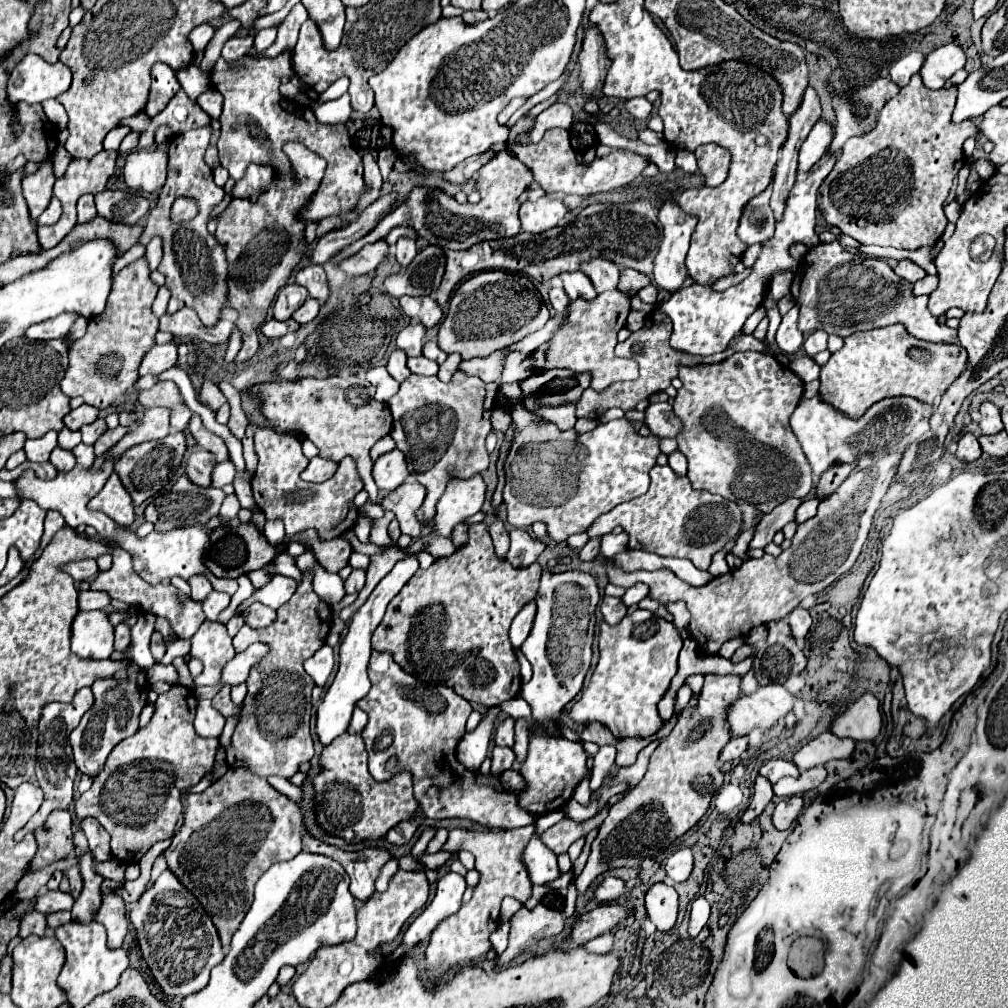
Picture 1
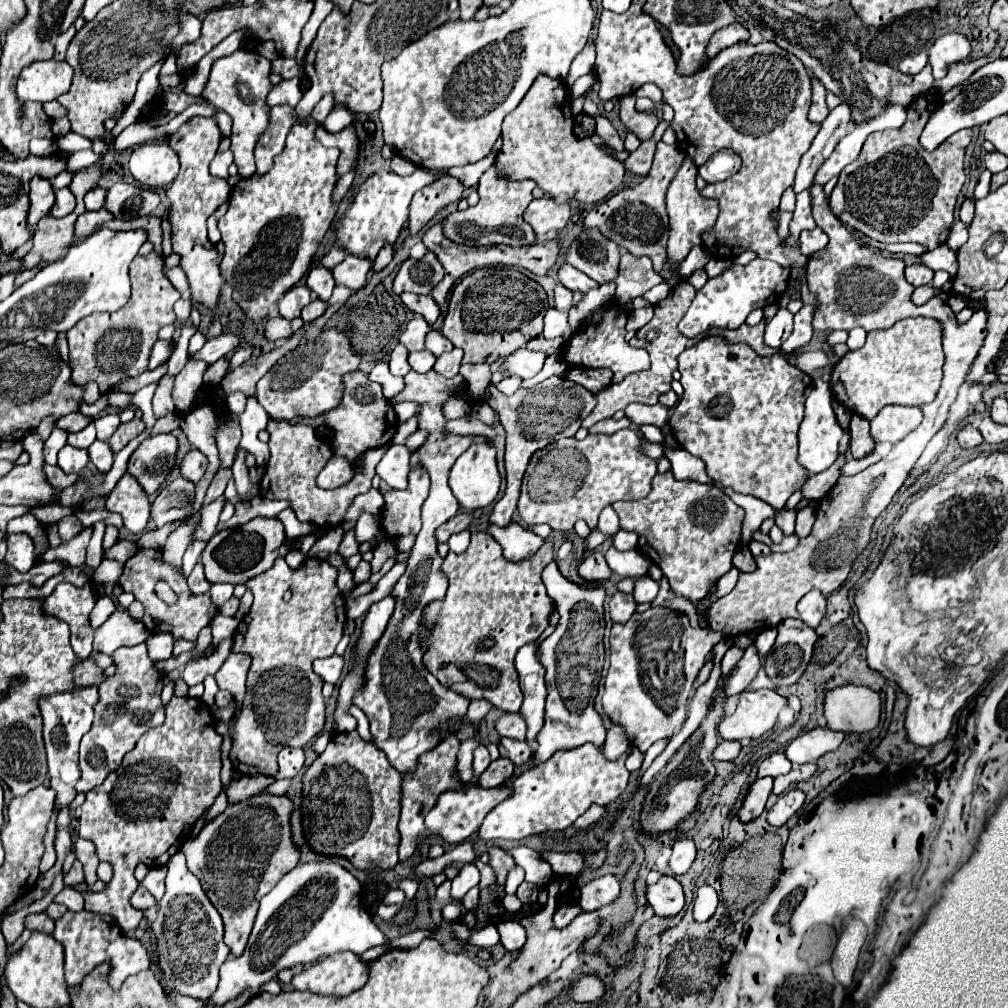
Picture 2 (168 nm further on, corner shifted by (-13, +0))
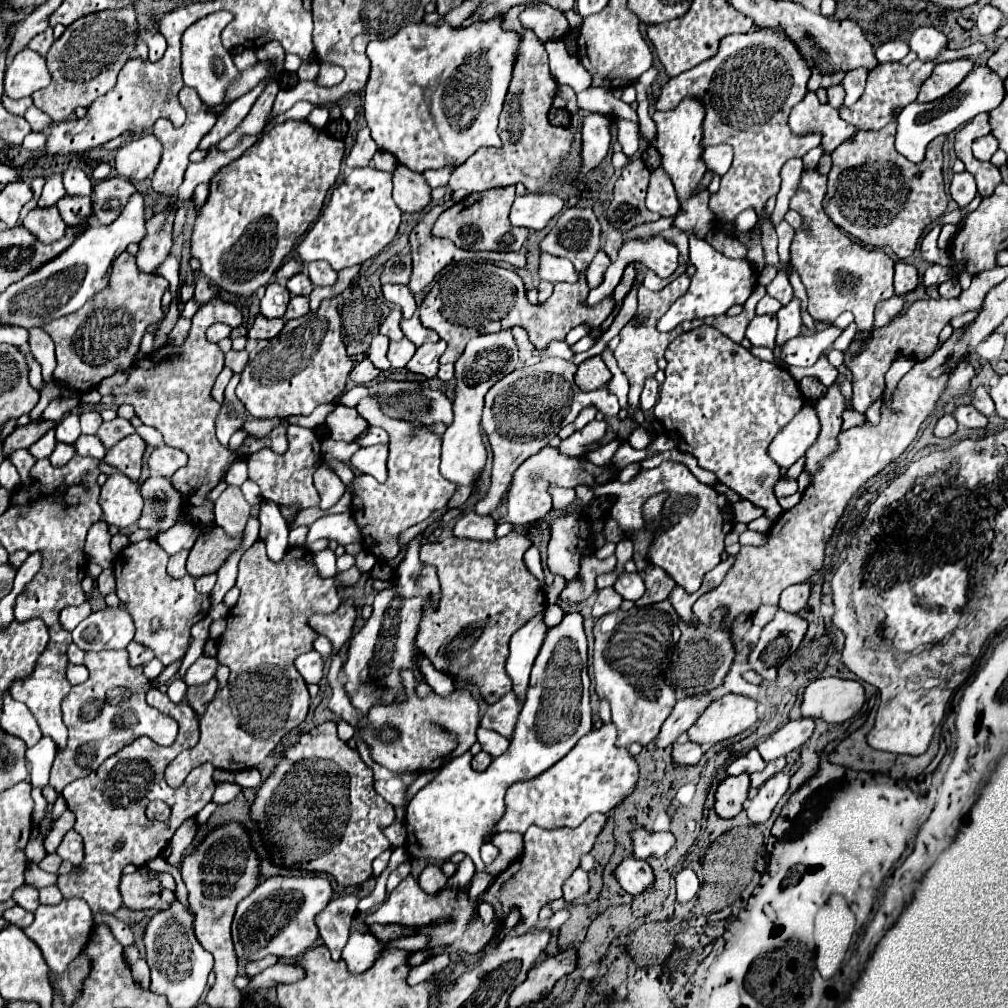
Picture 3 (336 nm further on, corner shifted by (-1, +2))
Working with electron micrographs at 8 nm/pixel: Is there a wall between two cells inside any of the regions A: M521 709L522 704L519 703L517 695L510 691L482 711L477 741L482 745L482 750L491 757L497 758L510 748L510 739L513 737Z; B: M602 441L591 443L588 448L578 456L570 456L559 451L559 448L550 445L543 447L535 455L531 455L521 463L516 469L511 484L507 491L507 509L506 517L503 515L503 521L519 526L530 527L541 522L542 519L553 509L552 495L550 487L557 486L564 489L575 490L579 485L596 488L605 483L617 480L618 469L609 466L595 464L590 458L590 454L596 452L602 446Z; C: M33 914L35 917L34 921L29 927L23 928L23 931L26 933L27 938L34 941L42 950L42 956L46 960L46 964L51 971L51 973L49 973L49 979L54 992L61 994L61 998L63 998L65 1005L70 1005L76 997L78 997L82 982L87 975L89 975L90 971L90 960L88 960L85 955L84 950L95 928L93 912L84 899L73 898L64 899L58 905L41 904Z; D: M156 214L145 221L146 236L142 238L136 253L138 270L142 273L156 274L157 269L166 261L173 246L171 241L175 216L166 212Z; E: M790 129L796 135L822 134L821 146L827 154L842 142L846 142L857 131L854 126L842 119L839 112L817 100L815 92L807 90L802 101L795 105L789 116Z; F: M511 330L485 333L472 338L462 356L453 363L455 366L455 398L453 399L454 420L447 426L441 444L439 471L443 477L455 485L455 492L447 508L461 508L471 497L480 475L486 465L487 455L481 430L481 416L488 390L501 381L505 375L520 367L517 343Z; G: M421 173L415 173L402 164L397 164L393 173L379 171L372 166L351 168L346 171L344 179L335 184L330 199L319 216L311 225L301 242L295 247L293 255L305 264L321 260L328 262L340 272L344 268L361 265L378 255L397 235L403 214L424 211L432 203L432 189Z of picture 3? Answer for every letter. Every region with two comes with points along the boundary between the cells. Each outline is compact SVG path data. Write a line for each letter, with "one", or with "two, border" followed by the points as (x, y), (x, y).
A: two, border (479, 727), (482, 726), (494, 730), (509, 739)
B: one
C: two, border (83, 950), (64, 972), (51, 972)
D: one
E: one
F: one
G: two, border (393, 173), (392, 197), (402, 214)

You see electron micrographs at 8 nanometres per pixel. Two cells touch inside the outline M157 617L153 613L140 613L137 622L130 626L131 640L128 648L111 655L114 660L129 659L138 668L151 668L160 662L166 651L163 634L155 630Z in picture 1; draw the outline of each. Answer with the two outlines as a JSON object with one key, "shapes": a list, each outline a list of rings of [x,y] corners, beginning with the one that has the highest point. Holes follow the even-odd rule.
{"shapes":[[[[140,613],[137,622],[130,626],[131,640],[128,648],[116,651],[111,655],[114,660],[129,659],[138,668],[151,668],[155,664],[150,653],[150,640],[155,630],[157,617],[153,613]]],[[[154,631],[150,640],[150,653],[156,662],[160,662],[163,659],[166,645],[163,634],[159,633],[159,631]]]]}

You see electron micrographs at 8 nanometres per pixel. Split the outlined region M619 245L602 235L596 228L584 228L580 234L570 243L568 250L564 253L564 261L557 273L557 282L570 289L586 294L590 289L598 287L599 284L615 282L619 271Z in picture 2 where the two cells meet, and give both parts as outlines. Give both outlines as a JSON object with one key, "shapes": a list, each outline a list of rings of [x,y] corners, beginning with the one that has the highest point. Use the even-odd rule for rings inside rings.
{"shapes":[[[[584,228],[570,243],[564,261],[599,284],[615,282],[619,271],[619,245],[596,228]]],[[[562,263],[557,273],[557,282],[570,289],[570,291],[580,291],[586,294],[590,289],[598,287],[599,283],[590,279],[585,273],[579,269],[572,267],[568,263]]]]}

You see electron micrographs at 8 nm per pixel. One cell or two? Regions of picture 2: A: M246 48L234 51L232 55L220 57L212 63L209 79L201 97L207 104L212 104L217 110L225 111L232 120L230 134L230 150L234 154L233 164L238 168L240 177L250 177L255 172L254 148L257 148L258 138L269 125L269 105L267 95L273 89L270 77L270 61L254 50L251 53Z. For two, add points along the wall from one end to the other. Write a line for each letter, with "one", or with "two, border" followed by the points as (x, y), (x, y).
A: one

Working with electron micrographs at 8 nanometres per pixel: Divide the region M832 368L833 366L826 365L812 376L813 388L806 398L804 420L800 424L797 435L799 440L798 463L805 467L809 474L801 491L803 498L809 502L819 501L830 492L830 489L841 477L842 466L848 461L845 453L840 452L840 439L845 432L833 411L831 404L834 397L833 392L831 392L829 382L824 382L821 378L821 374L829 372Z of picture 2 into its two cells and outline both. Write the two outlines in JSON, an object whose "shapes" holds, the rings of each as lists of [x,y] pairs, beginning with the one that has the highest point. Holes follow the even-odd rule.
{"shapes":[[[[826,365],[812,376],[813,388],[809,392],[808,398],[806,398],[804,420],[802,420],[798,430],[798,463],[806,468],[809,475],[816,475],[816,473],[829,469],[830,465],[833,465],[834,461],[839,457],[839,453],[841,453],[840,439],[842,439],[845,432],[843,427],[839,425],[833,411],[831,402],[834,396],[829,382],[824,382],[821,378],[821,374],[829,372],[832,368],[833,366]]],[[[839,453],[839,457],[834,461],[833,465],[830,465],[829,469],[816,473],[816,475],[809,475],[808,479],[801,487],[803,498],[809,500],[809,502],[819,501],[830,492],[830,489],[838,482],[840,471],[842,466],[847,463],[845,453]]]]}

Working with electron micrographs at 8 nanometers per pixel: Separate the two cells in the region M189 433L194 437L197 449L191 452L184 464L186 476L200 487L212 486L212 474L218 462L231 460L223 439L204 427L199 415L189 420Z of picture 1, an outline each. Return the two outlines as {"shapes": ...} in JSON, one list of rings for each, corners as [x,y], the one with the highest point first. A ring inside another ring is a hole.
{"shapes":[[[[194,414],[191,416],[188,431],[194,437],[197,448],[206,449],[207,452],[214,453],[214,457],[218,462],[231,460],[223,439],[207,430],[199,415]]],[[[197,448],[188,456],[184,464],[184,471],[193,484],[207,488],[212,486],[212,474],[217,464],[218,461],[214,457],[214,453]]]]}

